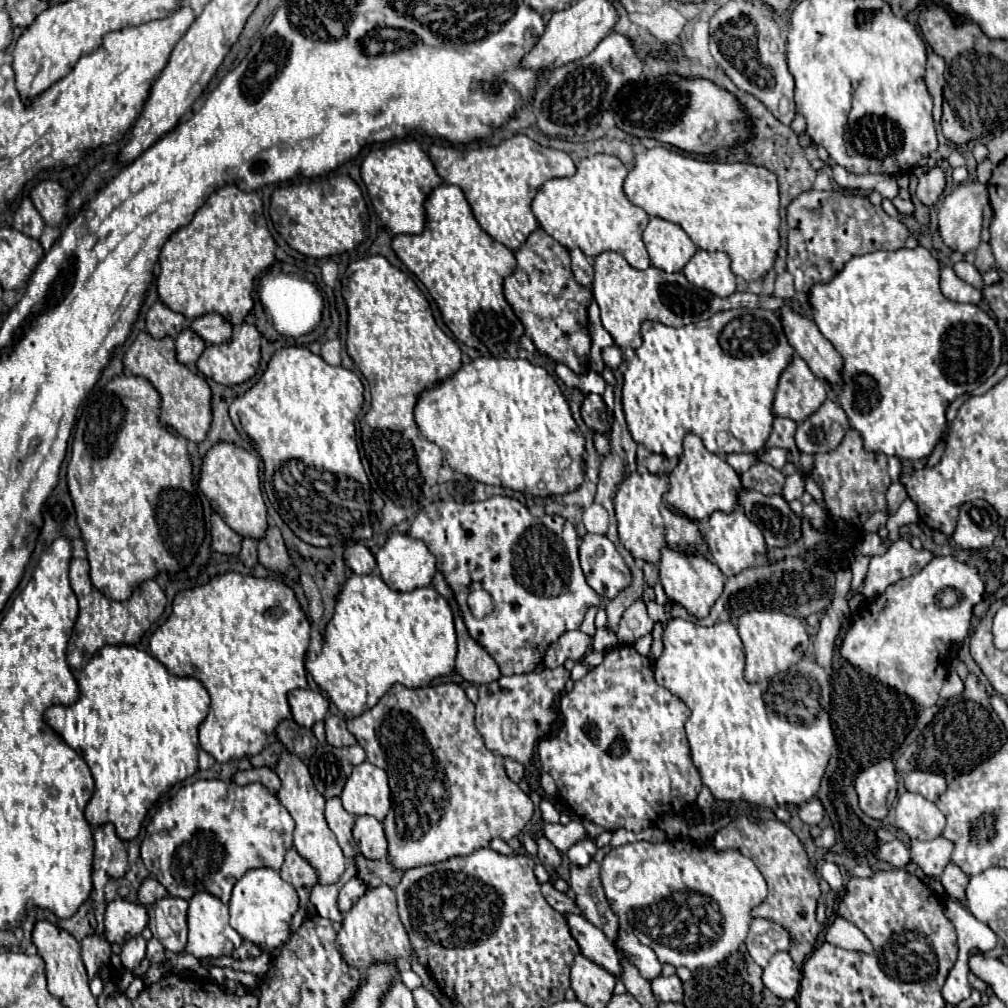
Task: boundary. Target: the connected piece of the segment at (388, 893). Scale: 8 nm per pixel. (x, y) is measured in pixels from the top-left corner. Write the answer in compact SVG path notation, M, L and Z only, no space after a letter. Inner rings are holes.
M388 885L370 887L366 895L362 895L362 899L358 899L358 903L344 913L336 943L346 963L360 971L368 971L374 963L398 963L400 959L408 959L410 963L414 961L412 943L396 911L396 895Z

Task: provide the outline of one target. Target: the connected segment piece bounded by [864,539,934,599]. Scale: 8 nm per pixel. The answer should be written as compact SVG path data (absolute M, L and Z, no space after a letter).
M898 539L884 555L870 559L870 567L864 579L864 595L868 599L882 595L882 591L898 583L898 579L906 579L914 575L914 571L922 571L930 559L934 559L930 551L916 551L908 539Z

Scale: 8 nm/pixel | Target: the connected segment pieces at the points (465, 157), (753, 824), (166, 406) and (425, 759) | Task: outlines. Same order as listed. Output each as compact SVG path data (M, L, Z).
M526 135L506 139L498 147L482 147L470 151L432 145L428 149L428 157L444 183L456 185L464 191L464 197L470 203L478 225L508 249L518 249L538 227L538 221L530 211L530 203L538 187L548 179L570 177L576 173L568 153L542 147Z
M736 817L730 825L722 827L714 839L712 847L716 851L738 849L742 855L754 861L758 871L764 875L768 885L768 897L754 907L752 917L764 917L782 925L790 933L790 957L798 967L814 951L816 937L820 933L820 923L816 921L816 901L820 897L820 887L810 867L804 845L796 833L782 821L748 821L746 817Z
M138 333L138 337L134 339L134 343L128 347L128 351L124 353L124 367L128 371L132 371L134 375L146 377L154 389L160 393L160 421L164 425L174 427L184 439L200 443L204 441L210 421L212 421L212 413L210 413L210 387L206 383L204 377L192 373L186 365L178 363L174 359L174 339L172 337L162 337L162 339L154 339L148 333Z
M442 683L442 685L434 685L434 687L422 687L422 689L408 689L404 685L394 685L386 697L382 697L378 701L378 705L374 705L370 711L354 717L348 721L348 731L358 739L358 743L364 747L366 751L366 761L374 763L376 767L382 767L386 773L388 773L388 779L390 779L390 791L392 791L392 809L390 813L386 815L384 819L384 827L386 827L386 839L390 843L388 847L388 855L390 855L390 865L398 871L406 871L406 869L412 869L412 867L422 867L422 865L432 865L432 863L440 863L440 861L446 861L446 859L452 859L452 857L458 857L458 855L470 855L472 851L476 849L482 849L482 847L488 847L488 843L494 839L494 837L500 837L502 841L508 841L512 837L516 837L524 827L526 823L532 819L532 799L520 791L520 787L506 775L506 769L504 769L504 757L500 755L494 755L486 745L484 745L484 739L482 735L478 733L476 725L474 725L474 705L470 703L470 699L466 697L464 689L456 683Z

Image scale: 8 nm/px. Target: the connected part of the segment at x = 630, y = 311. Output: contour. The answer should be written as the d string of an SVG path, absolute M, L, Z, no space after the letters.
M614 251L600 253L594 259L592 293L594 293L594 301L600 307L602 325L612 335L614 343L620 349L640 347L640 325L646 319L660 321L668 327L682 327L688 323L710 319L712 315L730 309L728 299L716 297L710 291L692 285L682 273L666 275L656 267L638 271L632 265L628 265L628 261L622 255Z

